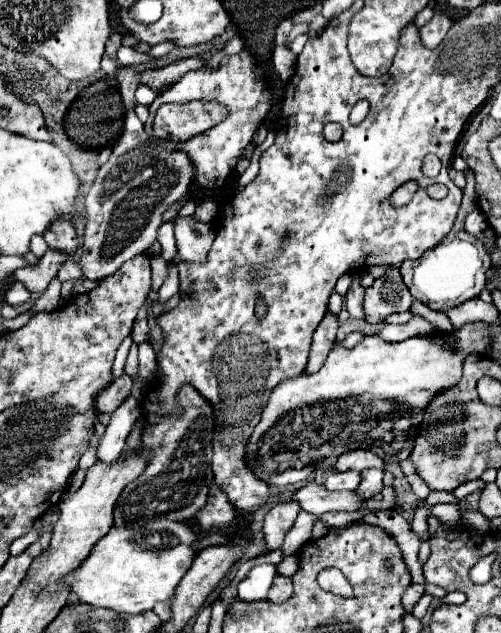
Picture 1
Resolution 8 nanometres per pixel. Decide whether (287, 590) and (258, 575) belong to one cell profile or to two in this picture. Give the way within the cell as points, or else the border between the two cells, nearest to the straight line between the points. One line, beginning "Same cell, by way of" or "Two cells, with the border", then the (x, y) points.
Two cells, with the border (267, 599), (269, 588), (271, 588), (271, 584), (273, 583), (273, 580), (275, 579), (277, 572)

